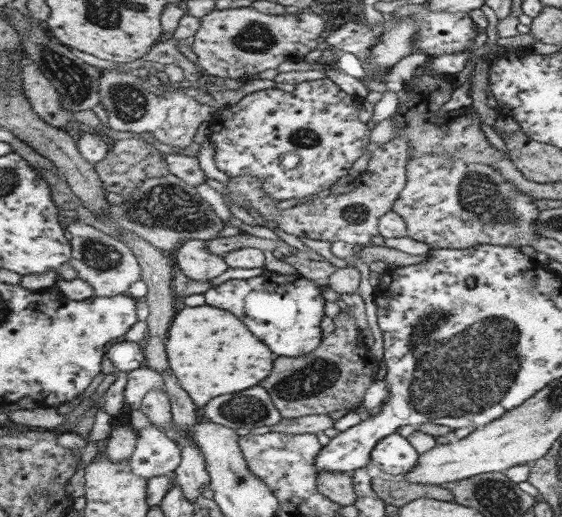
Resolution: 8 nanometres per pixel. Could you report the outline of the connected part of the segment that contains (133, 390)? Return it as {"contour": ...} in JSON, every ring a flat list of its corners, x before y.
{"contour":[[147,366,128,373,127,396,129,407,139,409,145,400,145,396,151,390,161,390,161,392,169,394,165,389,165,381,163,381,161,373]]}

